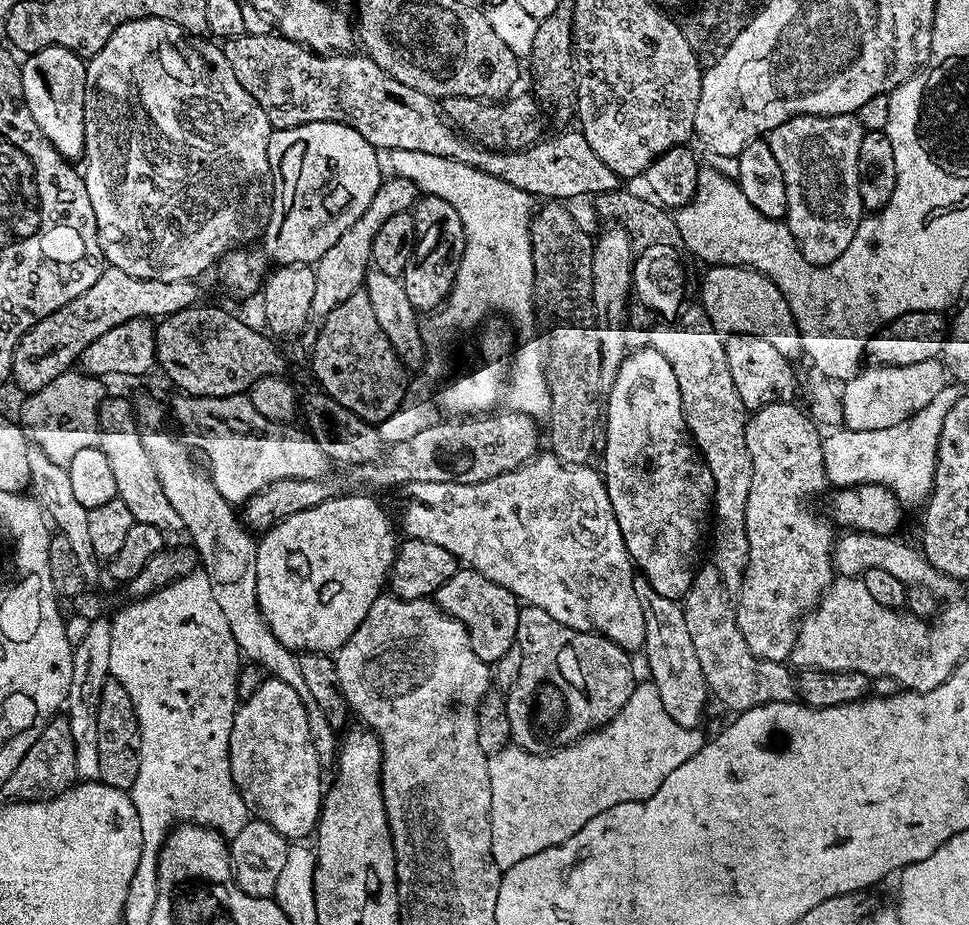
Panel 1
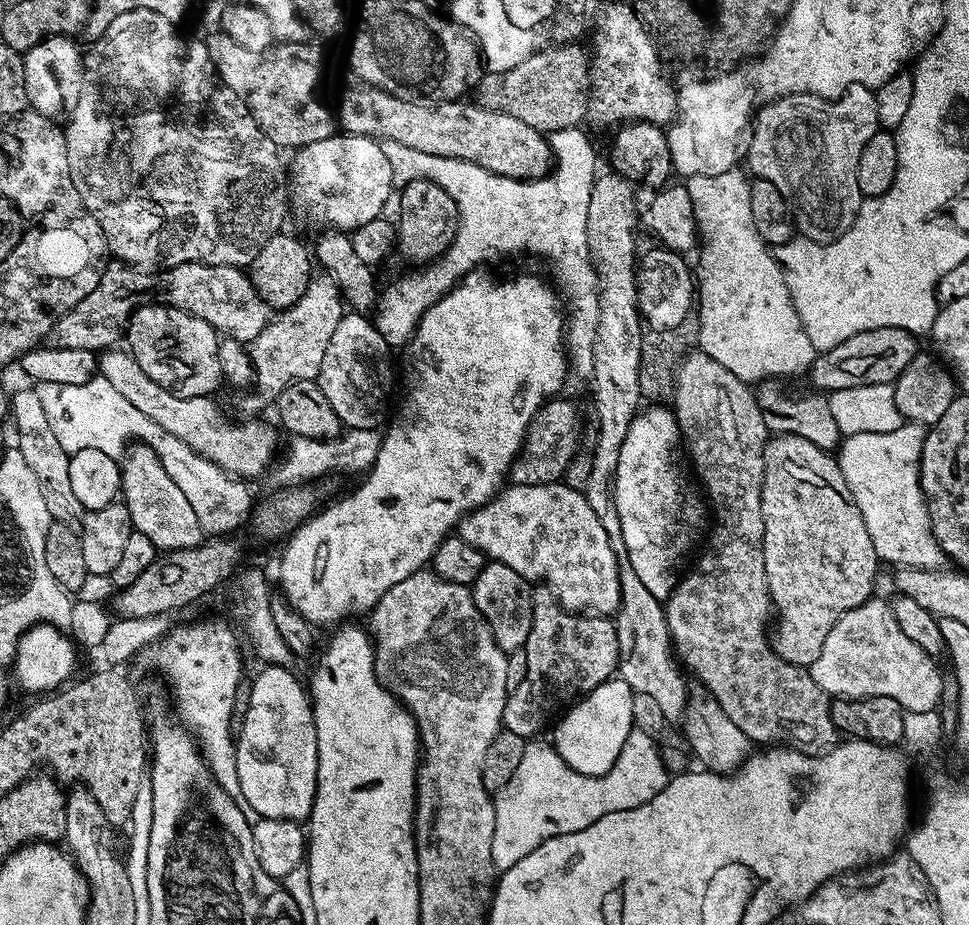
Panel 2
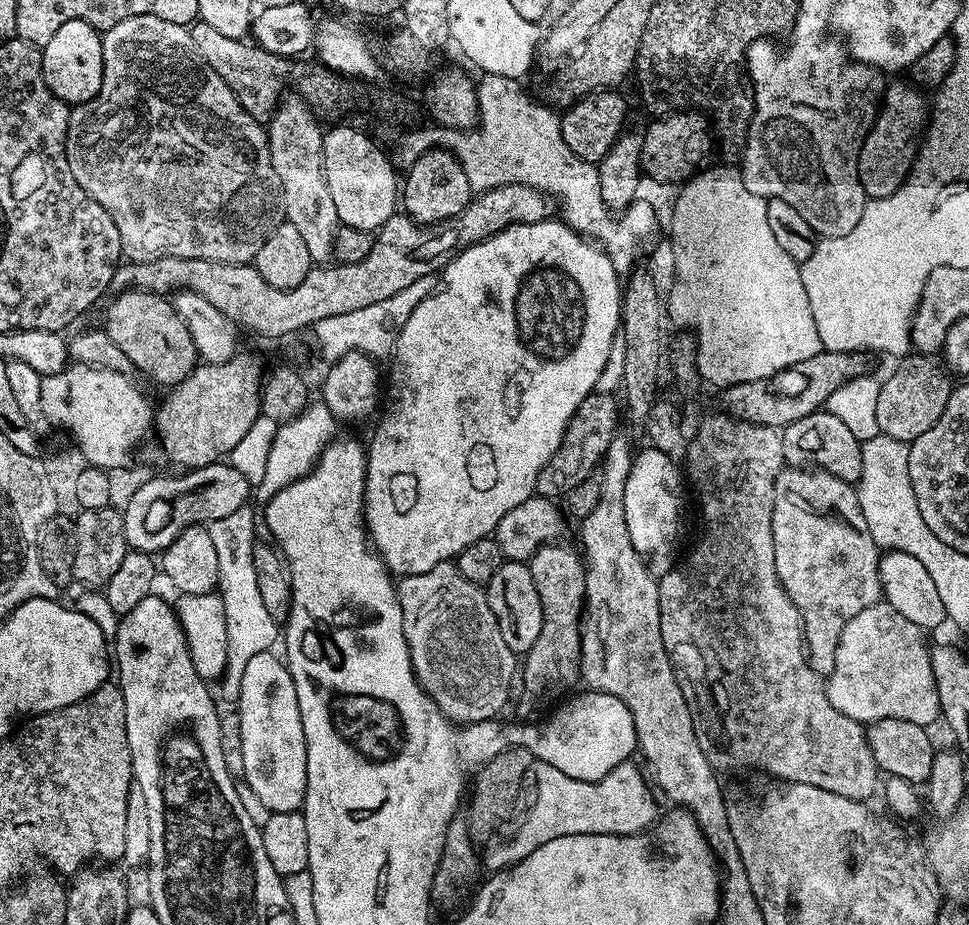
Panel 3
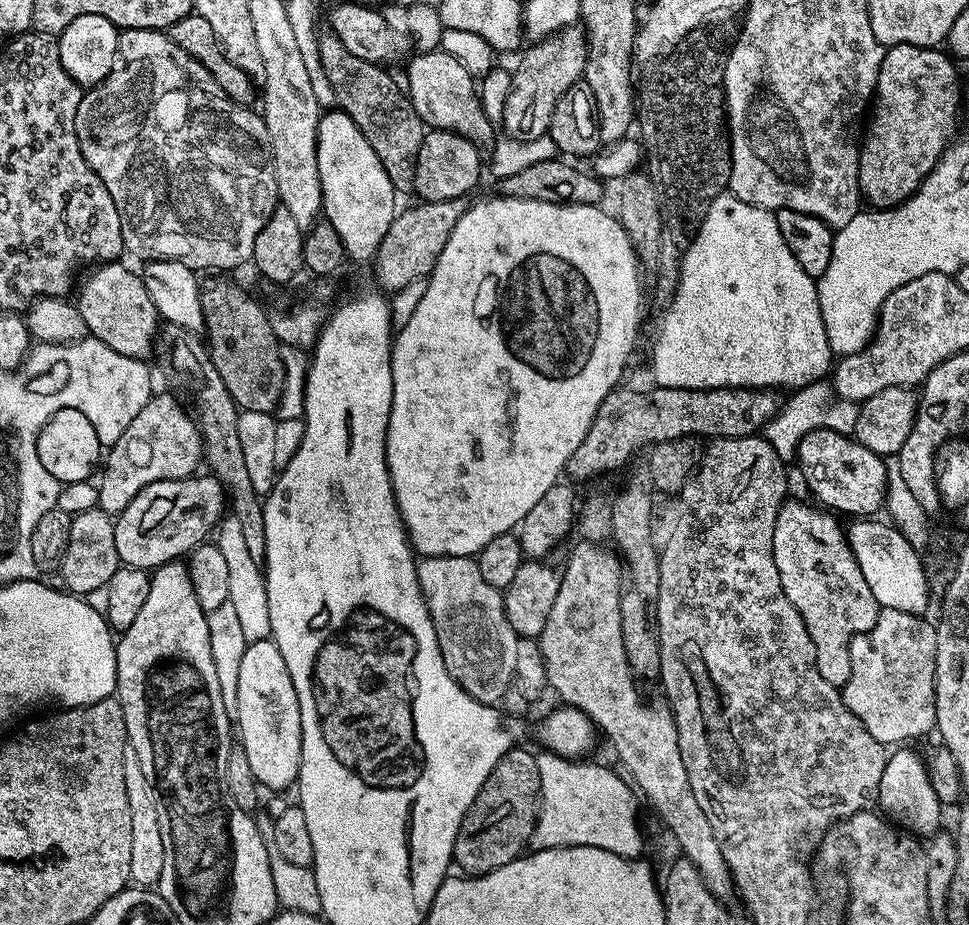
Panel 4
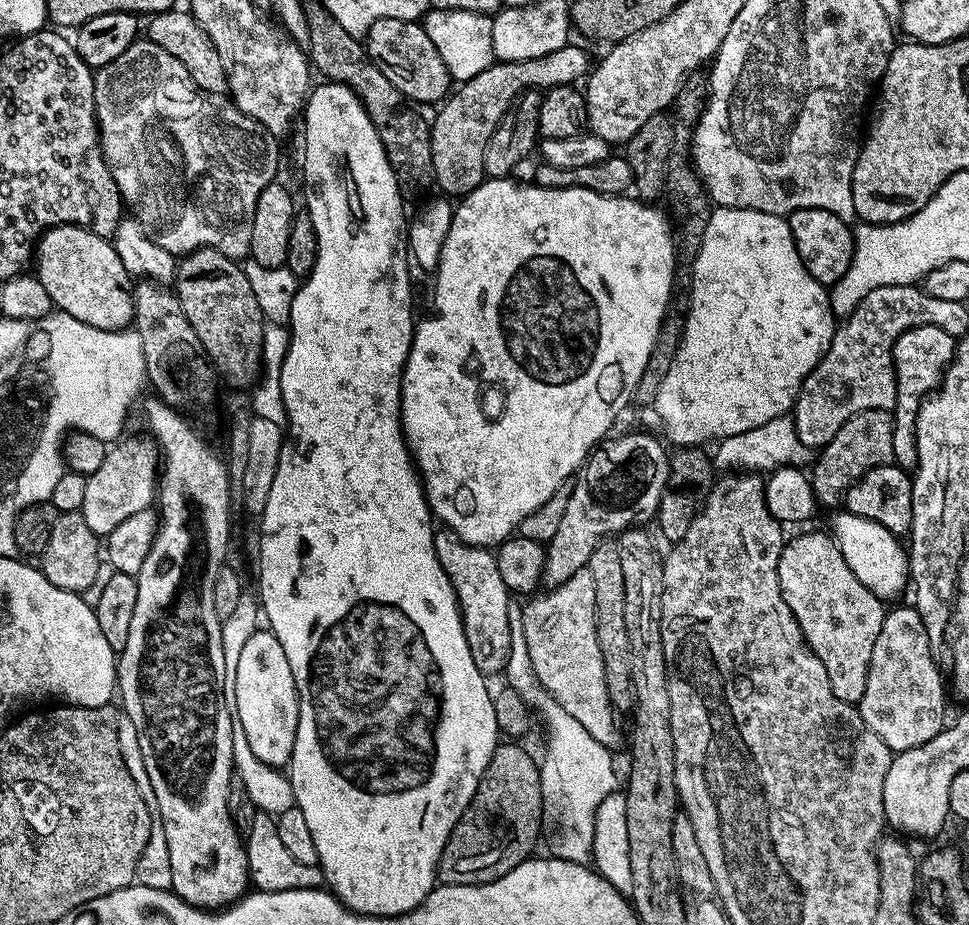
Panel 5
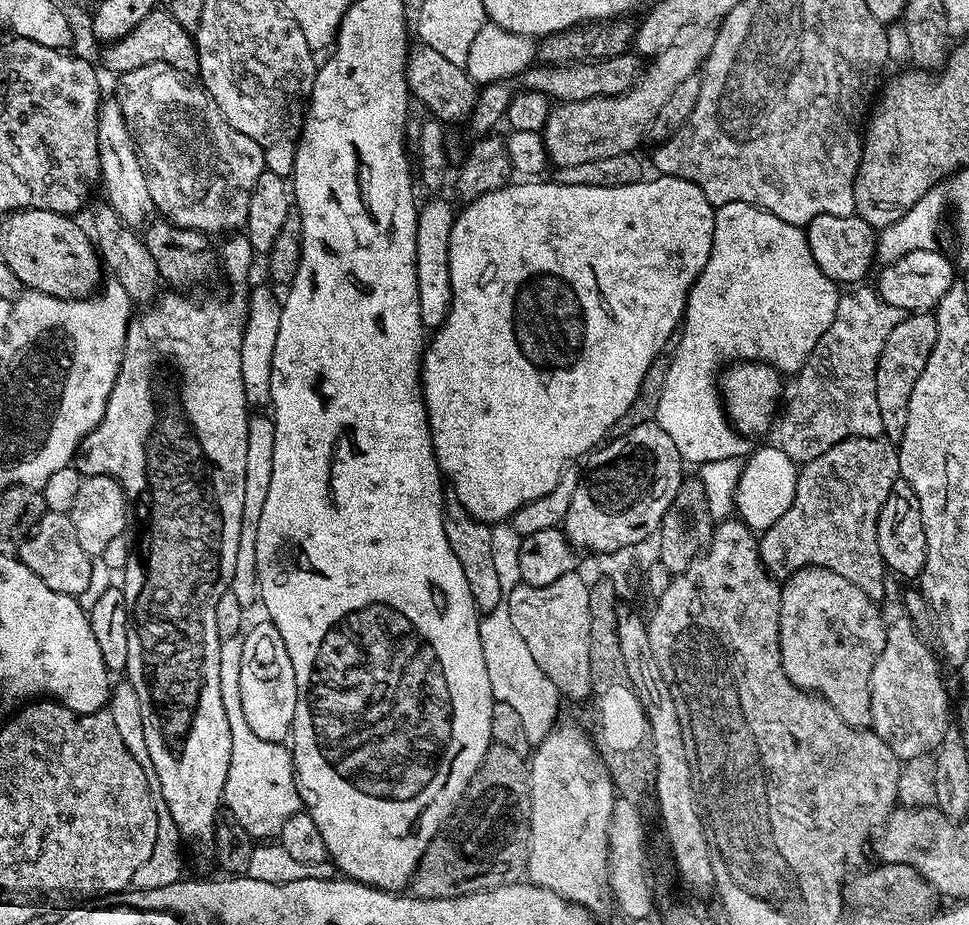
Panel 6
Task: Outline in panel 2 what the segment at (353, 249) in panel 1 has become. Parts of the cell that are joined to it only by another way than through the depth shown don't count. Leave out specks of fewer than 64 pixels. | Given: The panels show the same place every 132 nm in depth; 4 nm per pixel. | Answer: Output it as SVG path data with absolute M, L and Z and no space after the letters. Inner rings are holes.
M331 274L313 275L306 286L306 294L302 294L294 306L273 315L266 330L262 330L262 334L251 341L250 355L252 365L256 368L254 388L257 388L257 392L247 393L249 396L244 400L244 408L248 412L245 413L260 414L267 404L269 407L279 398L280 392L296 380L315 380L318 370L322 370L326 345L345 315L346 301L336 277Z

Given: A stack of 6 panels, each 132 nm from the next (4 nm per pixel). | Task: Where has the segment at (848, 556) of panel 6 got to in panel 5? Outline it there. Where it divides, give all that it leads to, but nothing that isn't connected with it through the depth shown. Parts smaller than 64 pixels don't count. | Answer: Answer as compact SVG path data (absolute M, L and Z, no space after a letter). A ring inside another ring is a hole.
M886 408L862 410L862 414L854 414L854 418L846 421L838 430L838 434L834 434L832 441L819 449L810 468L813 494L821 505L839 505L844 499L845 492L860 479L860 468L865 468L869 472L872 468L893 463L893 454L892 412Z

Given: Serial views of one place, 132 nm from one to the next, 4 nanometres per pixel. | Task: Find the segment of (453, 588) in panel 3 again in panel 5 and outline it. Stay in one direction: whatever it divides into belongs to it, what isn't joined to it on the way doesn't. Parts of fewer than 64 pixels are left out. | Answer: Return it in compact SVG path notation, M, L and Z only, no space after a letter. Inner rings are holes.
M447 530L436 532L434 550L438 562L442 562L442 570L446 570L454 586L466 642L470 646L470 654L474 654L477 673L503 673L507 669L510 655L510 610L513 605L508 601L510 593L506 582L502 582L502 573L498 571L495 555L487 548L468 544L458 538L458 534Z

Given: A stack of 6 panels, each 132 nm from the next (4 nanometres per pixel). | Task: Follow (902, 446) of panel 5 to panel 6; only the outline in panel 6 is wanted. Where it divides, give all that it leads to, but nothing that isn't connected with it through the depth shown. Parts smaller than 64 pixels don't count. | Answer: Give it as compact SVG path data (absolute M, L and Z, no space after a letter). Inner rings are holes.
M914 312L905 315L904 320L890 330L890 338L886 338L886 346L882 346L874 378L874 394L878 394L878 414L882 414L884 436L893 442L902 438L910 390L914 390L914 382L918 382L918 374L922 374L922 366L926 366L926 358L930 358L930 350L934 350L937 338L935 315L932 312Z

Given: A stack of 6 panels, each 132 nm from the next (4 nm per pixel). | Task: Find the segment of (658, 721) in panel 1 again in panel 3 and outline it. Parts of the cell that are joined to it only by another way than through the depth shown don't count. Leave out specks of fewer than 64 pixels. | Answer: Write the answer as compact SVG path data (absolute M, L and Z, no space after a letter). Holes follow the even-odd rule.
M632 762L619 764L614 766L614 770L610 770L610 774L606 774L606 778L582 782L562 774L562 770L554 766L537 763L534 768L536 801L533 802L528 817L521 822L520 829L509 840L504 840L493 848L483 849L483 867L492 874L503 872L504 869L522 862L526 854L534 854L534 850L550 842L550 838L562 838L566 834L629 836L651 828L658 819L656 800L652 797L653 789L645 773L640 773L634 765Z

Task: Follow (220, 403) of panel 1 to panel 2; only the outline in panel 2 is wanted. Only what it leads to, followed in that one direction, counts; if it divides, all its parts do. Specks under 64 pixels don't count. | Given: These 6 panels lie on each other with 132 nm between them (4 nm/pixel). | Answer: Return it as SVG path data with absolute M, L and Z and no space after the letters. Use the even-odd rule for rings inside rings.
M104 350L99 353L99 375L104 376L106 382L110 382L110 386L114 386L114 390L118 390L118 394L122 394L128 401L134 402L134 406L137 410L142 410L142 414L146 414L146 418L158 422L158 426L162 426L162 430L170 430L170 434L174 434L174 438L182 438L182 442L186 442L186 446L190 446L190 450L202 454L207 460L214 462L222 470L231 472L234 476L253 478L252 476L262 475L268 467L269 469L273 467L278 452L276 454L276 432L270 425L263 424L260 418L244 418L248 420L242 421L241 424L235 424L234 421L228 420L227 414L215 404L215 399L212 396L178 398L174 394L170 394L170 390L162 390L162 386L158 386L158 382L154 382L154 378L150 378L150 374L146 374L146 370L142 370L142 366L138 366L131 351L116 351Z

